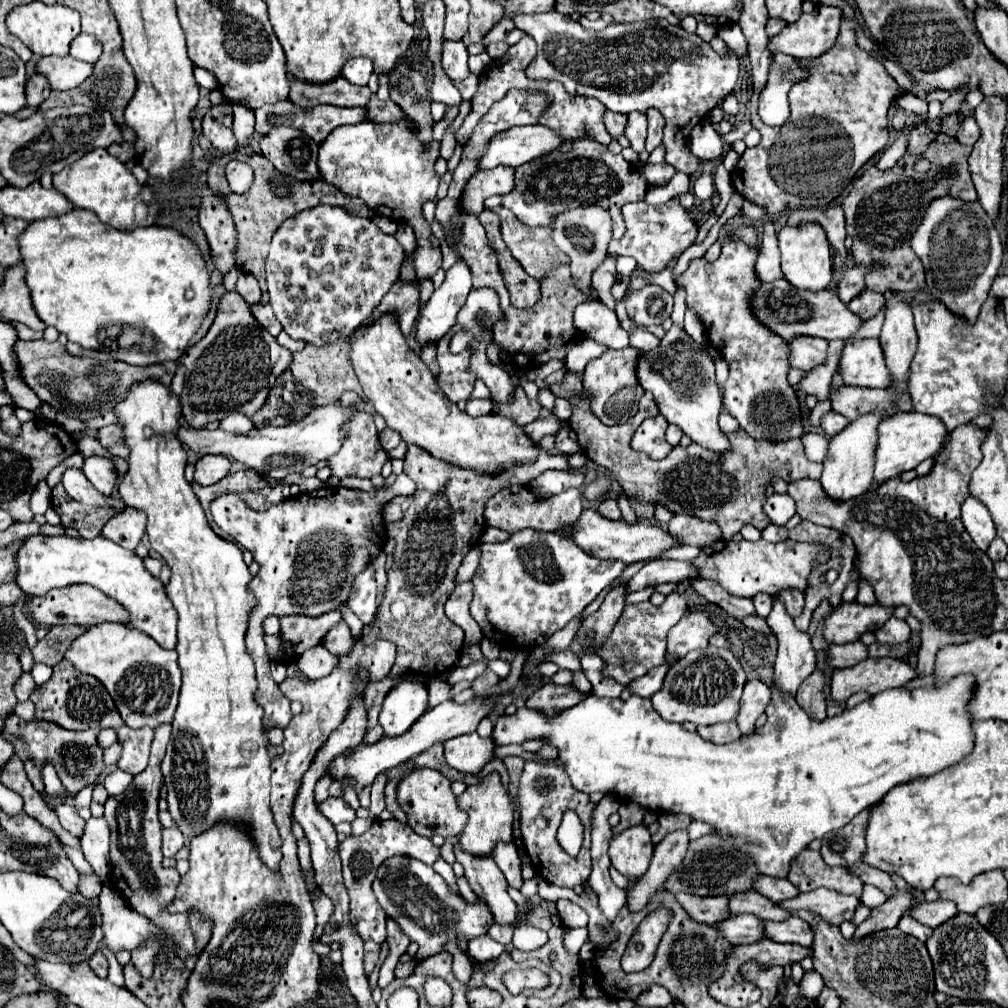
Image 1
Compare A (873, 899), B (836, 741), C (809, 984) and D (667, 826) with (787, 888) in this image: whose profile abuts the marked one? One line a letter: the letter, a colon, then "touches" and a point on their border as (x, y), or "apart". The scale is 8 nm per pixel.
A: apart
B: touches (772, 877)
C: apart
D: apart

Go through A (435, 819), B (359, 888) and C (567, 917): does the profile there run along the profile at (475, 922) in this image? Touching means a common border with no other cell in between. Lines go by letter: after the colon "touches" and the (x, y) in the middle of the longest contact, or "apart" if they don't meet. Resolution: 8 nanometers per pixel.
A: apart
B: touches (375, 876)
C: apart

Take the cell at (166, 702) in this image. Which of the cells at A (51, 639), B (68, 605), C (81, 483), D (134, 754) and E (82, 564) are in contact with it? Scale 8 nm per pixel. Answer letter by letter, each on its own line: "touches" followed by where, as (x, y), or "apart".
A: touches (73, 640)
B: touches (109, 621)
C: apart
D: touches (140, 727)
E: touches (152, 638)

